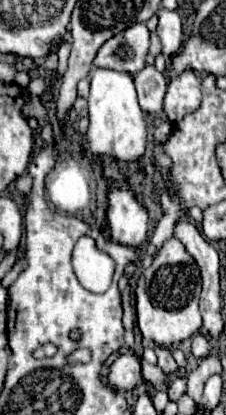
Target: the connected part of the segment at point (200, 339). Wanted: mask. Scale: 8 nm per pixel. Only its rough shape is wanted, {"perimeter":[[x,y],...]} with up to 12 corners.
{"perimeter":[[204,331],[192,337],[192,355],[206,357],[210,343]]}

